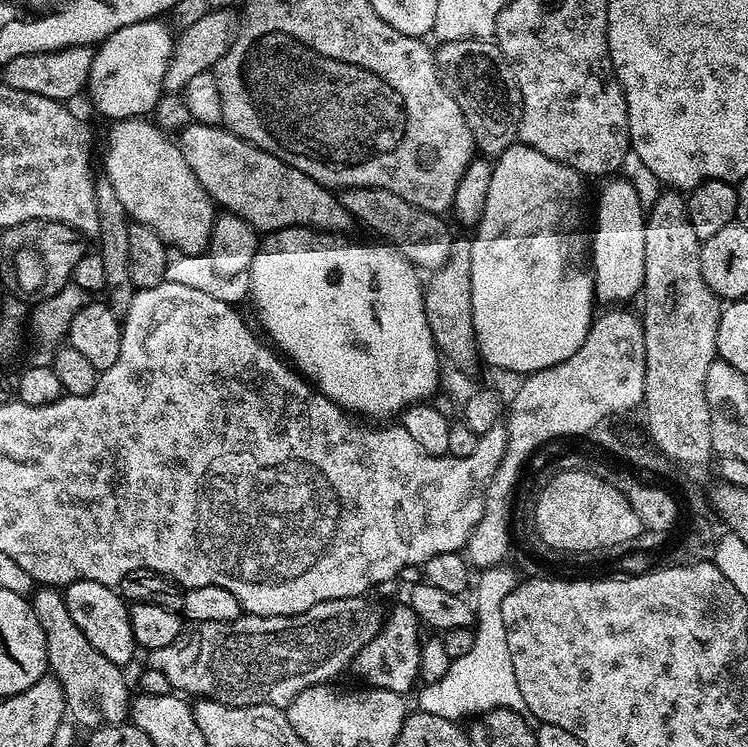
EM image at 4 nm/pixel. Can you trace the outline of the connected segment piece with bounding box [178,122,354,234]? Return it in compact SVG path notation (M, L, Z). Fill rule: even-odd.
M189 123L179 133L178 143L180 152L186 158L186 166L194 170L194 178L202 182L209 196L223 211L232 212L238 218L242 218L251 228L256 229L260 234L271 234L282 228L306 228L313 230L325 228L328 234L344 234L348 227L353 227L352 215L340 205L337 193L329 190L314 178L302 174L302 170L294 170L286 162L274 158L261 148L255 148L250 142L238 138L223 126L211 124Z

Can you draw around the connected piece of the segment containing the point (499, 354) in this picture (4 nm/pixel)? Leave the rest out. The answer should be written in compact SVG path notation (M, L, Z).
M523 142L512 144L502 155L495 157L490 178L490 194L486 194L486 210L471 237L473 250L470 259L470 282L472 283L473 324L479 354L485 365L493 364L494 367L505 368L508 372L531 374L560 364L583 346L594 319L592 304L597 303L596 281L590 267L590 240L587 235L583 236L580 233L584 228L584 184L586 184L585 177L579 172L556 160L546 158L546 154L528 147Z

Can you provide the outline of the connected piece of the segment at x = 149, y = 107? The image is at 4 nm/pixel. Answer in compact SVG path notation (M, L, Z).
M157 18L122 26L93 51L86 96L108 122L147 117L160 100L174 47L173 29L164 22Z

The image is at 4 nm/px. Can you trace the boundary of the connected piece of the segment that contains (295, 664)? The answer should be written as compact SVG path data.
M351 596L318 602L310 610L289 616L254 616L241 614L230 622L202 622L192 629L181 631L170 646L153 648L147 653L147 663L166 676L169 686L192 698L217 700L227 708L245 708L269 704L287 709L288 704L307 688L328 684L343 668L351 665L355 656L381 633L382 612L364 596Z

